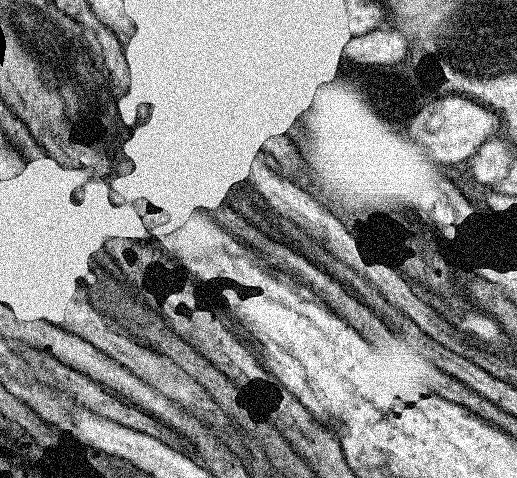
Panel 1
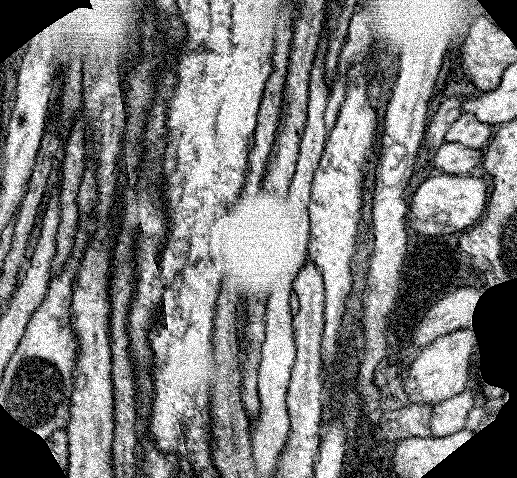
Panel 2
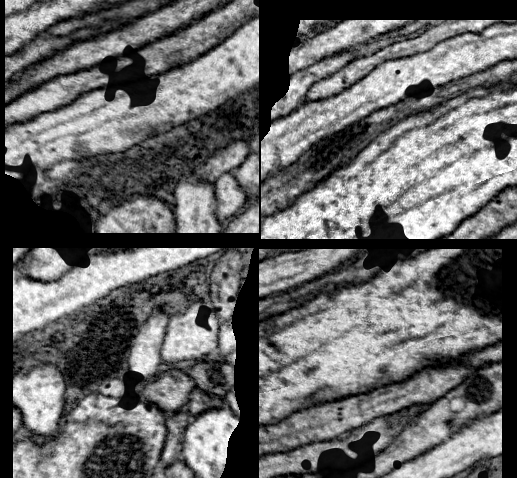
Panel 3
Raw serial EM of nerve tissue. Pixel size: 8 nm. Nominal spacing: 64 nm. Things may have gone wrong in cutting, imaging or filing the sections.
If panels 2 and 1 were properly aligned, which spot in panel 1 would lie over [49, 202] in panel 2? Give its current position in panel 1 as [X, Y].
[164, 414]

